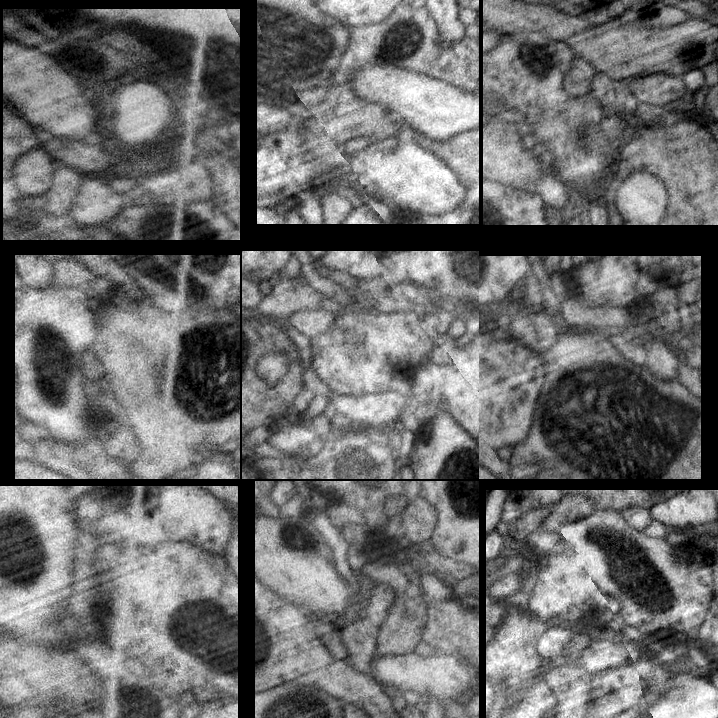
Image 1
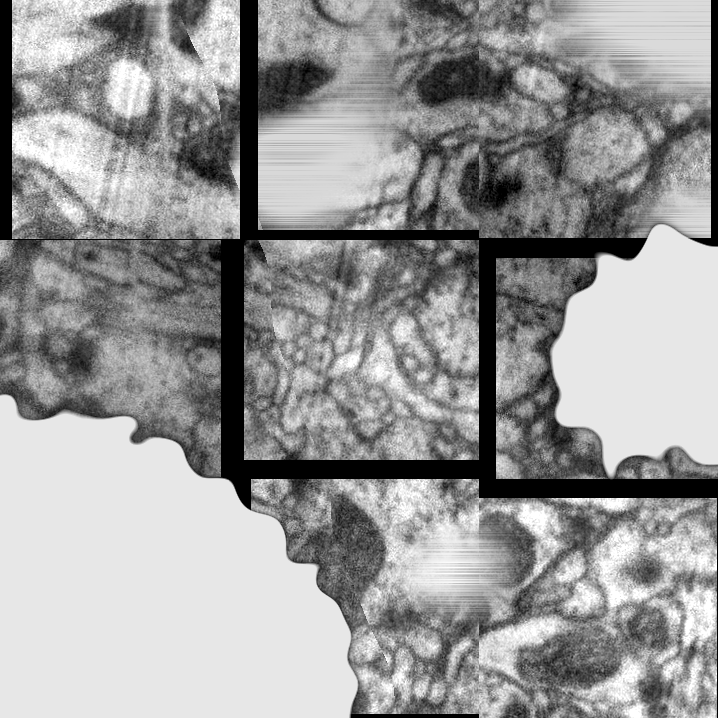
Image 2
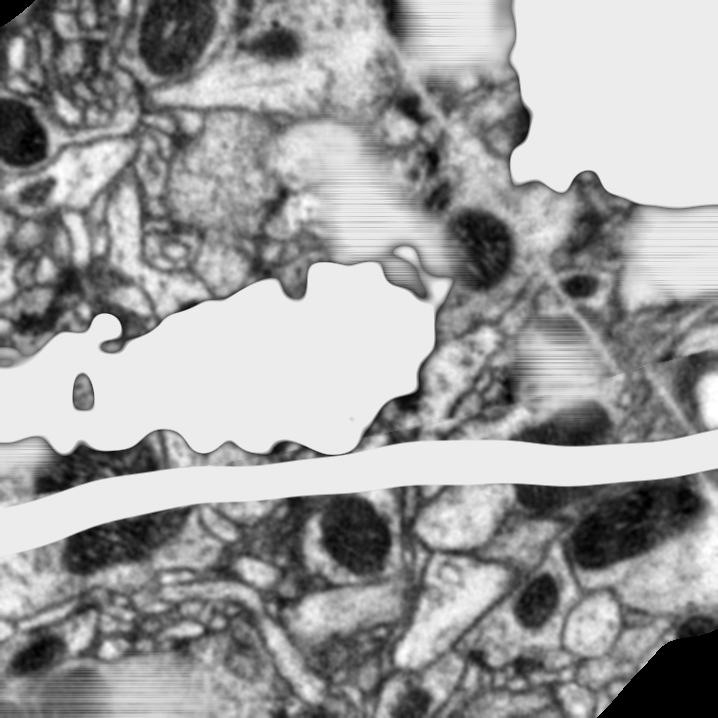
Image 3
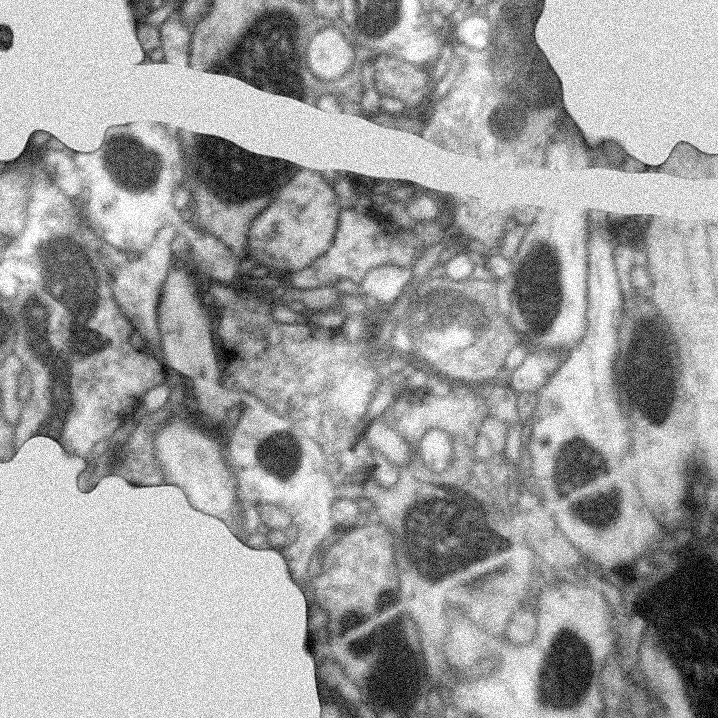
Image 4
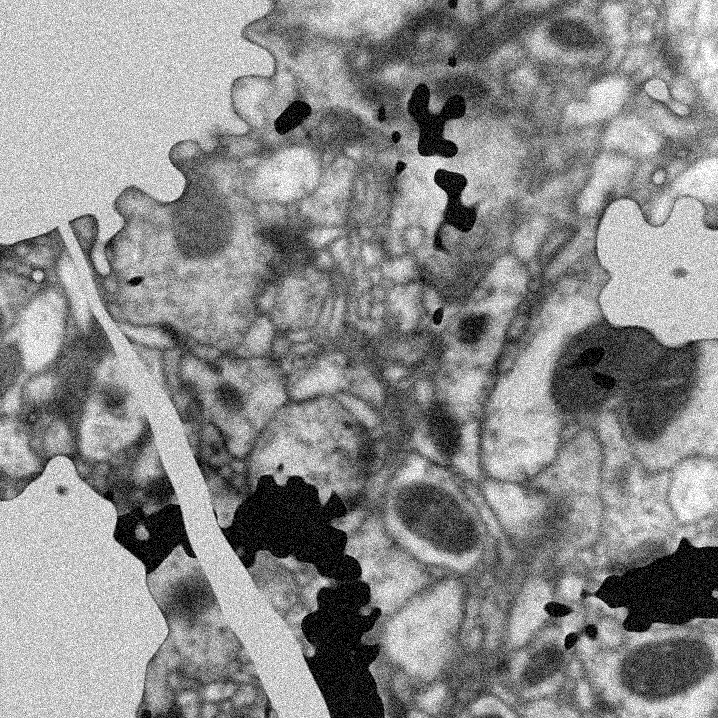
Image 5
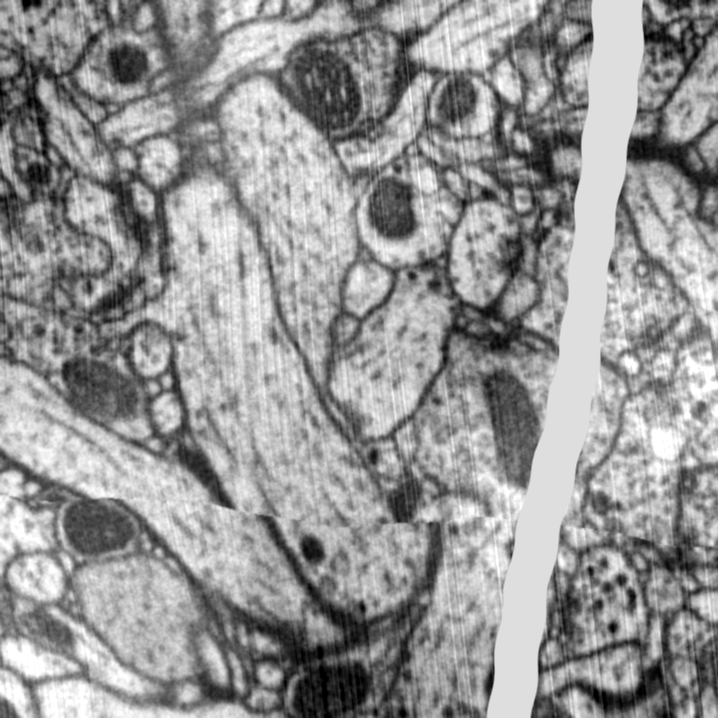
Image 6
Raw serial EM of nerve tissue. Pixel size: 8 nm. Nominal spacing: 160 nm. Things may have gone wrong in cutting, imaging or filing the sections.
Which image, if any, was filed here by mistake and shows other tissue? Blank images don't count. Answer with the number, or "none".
6

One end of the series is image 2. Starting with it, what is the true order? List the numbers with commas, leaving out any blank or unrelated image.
2, 5, 3, 1, 4

